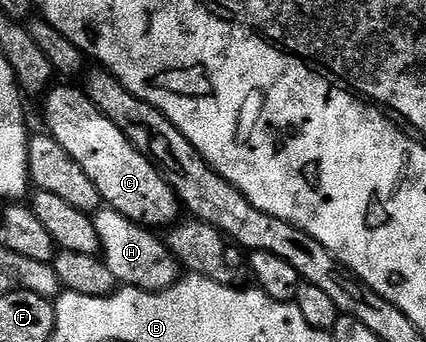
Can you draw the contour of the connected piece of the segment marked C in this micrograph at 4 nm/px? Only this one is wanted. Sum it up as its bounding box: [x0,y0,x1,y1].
[44,87,179,230]

